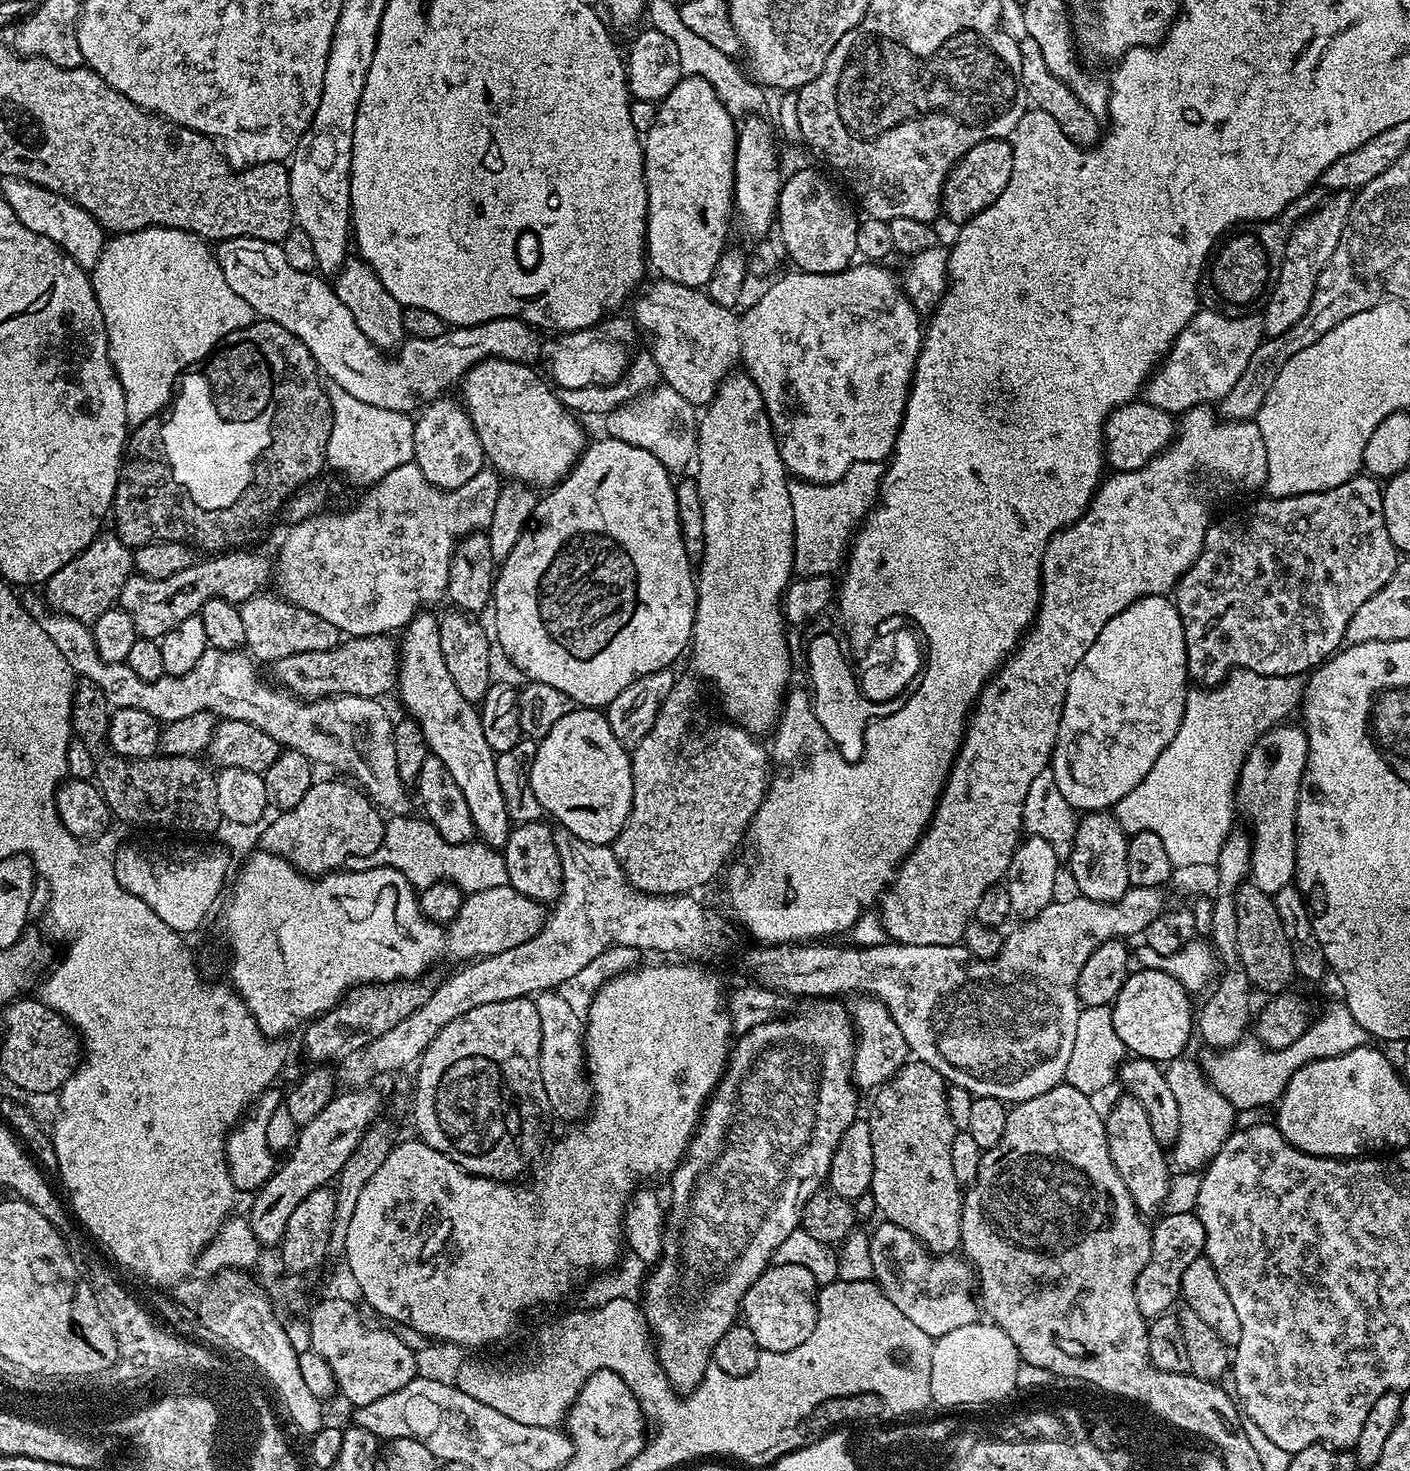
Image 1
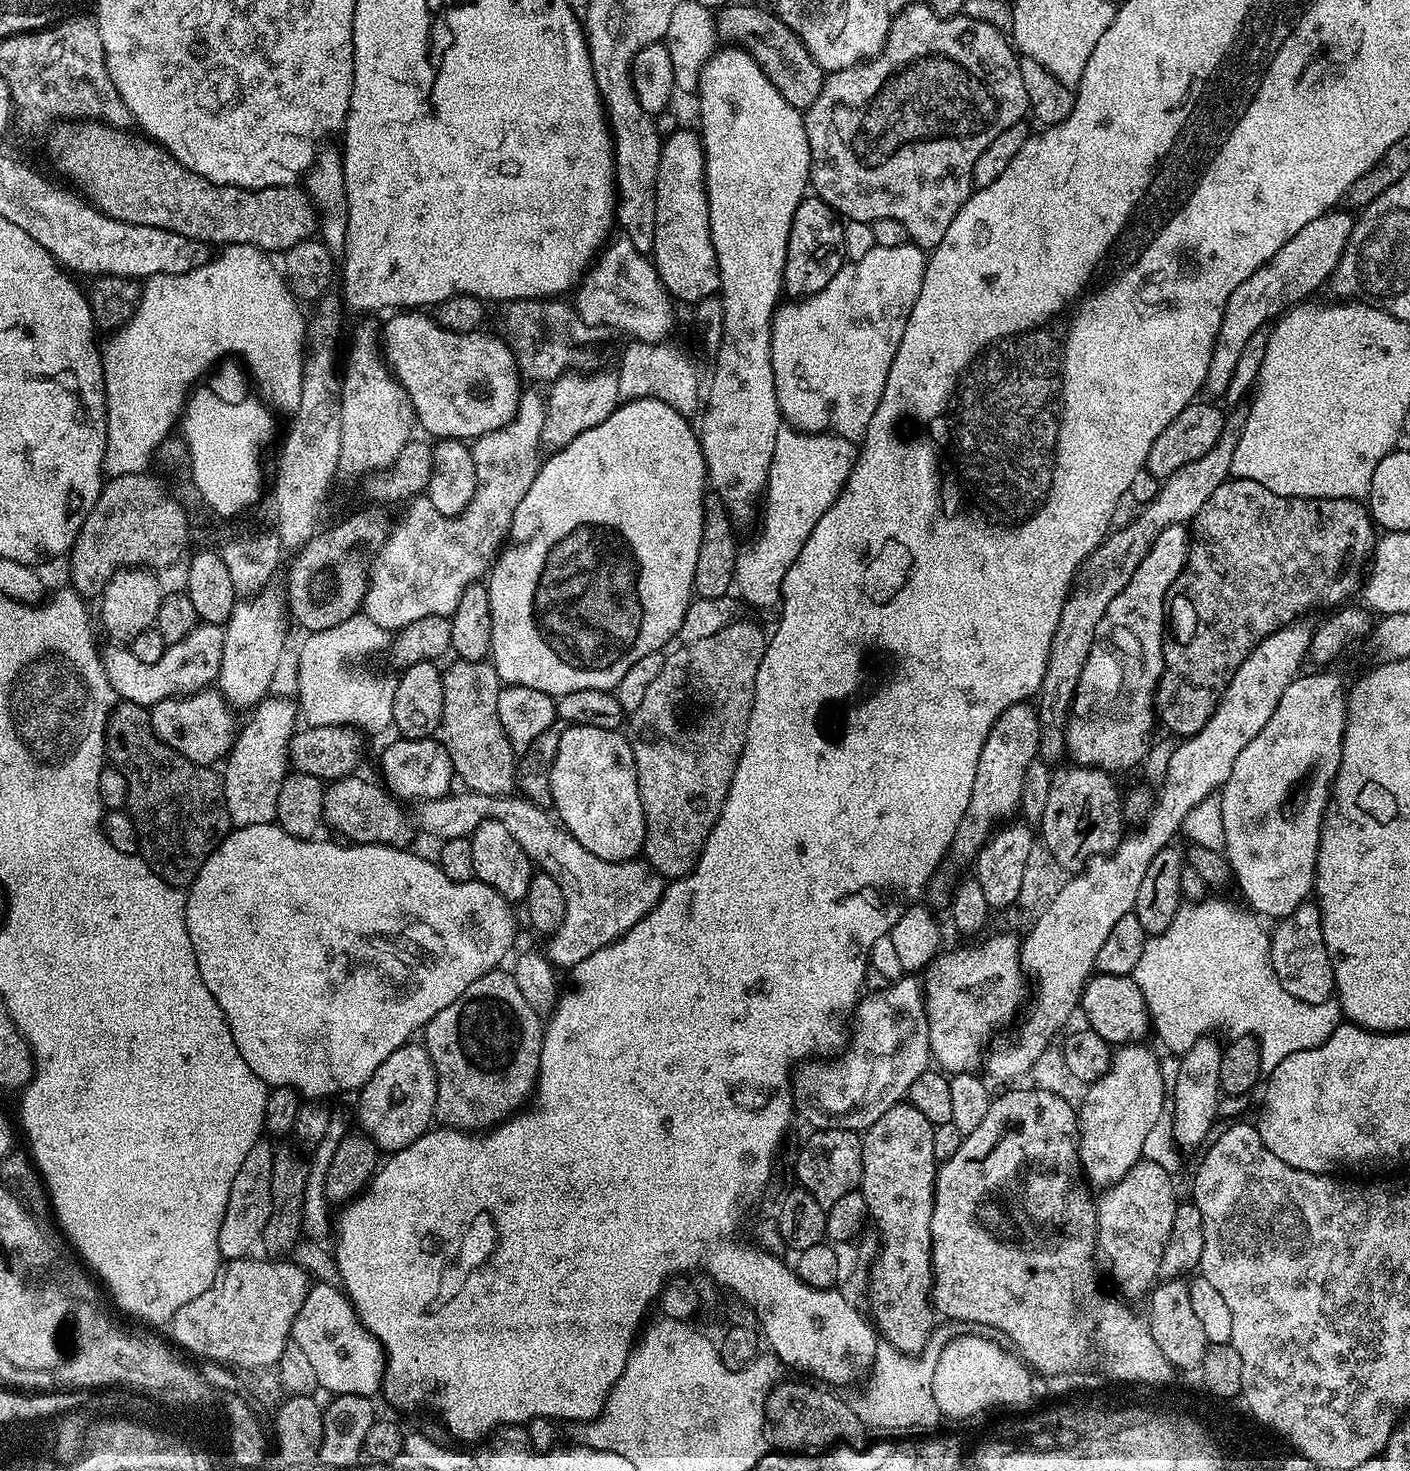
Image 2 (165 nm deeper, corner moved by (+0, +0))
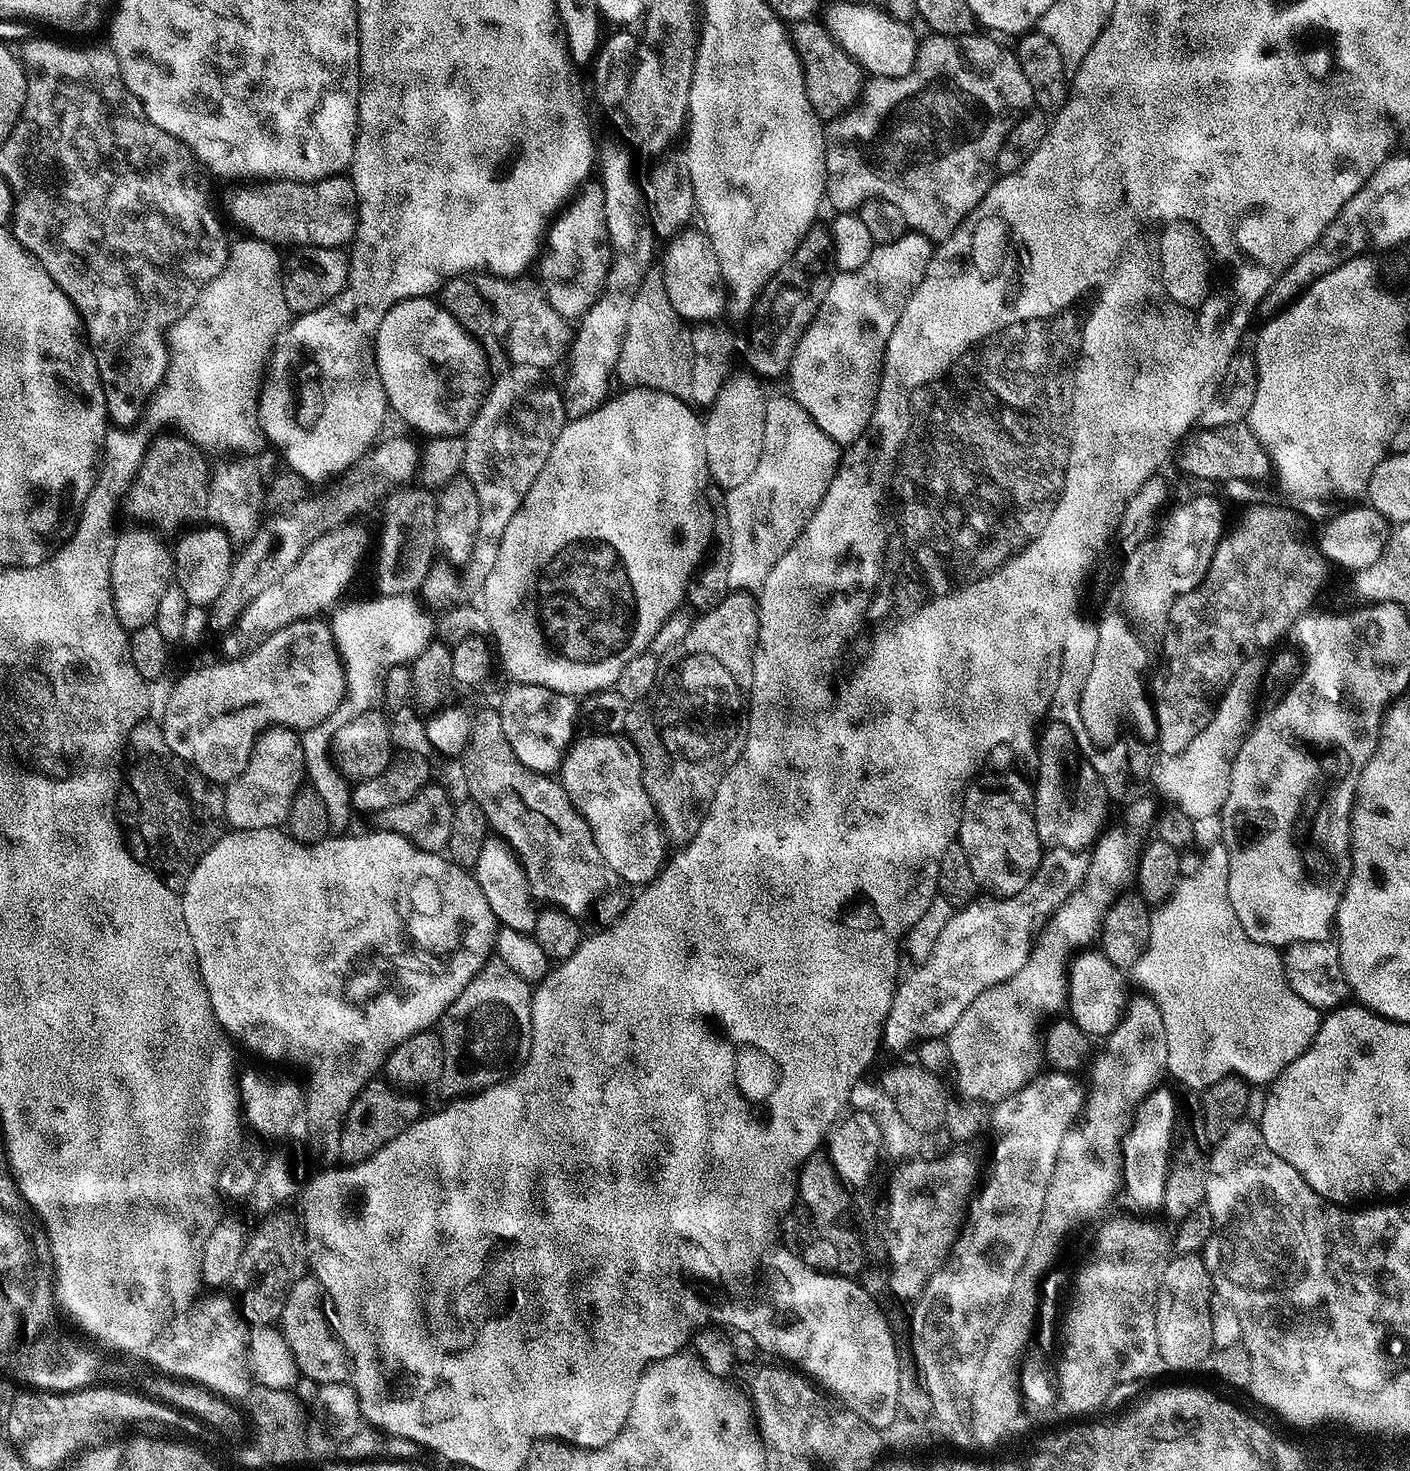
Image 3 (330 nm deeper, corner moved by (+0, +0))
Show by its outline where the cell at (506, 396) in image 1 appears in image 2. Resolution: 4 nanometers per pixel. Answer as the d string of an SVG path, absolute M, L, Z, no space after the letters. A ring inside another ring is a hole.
M400 310L395 314L389 315L392 317L385 324L382 324L382 352L386 357L388 367L392 370L393 376L396 377L396 381L406 390L406 394L410 398L415 423L419 427L421 424L432 435L432 438L442 440L464 440L465 438L469 438L468 436L482 438L486 434L490 434L494 430L498 430L510 423L516 413L516 407L520 401L520 393L522 391L522 377L516 367L516 359L513 358L512 351L495 334L489 334L487 336L487 331L484 330L458 334L454 330L446 330L442 326L438 326L431 315L423 316L422 313L423 311L420 310Z

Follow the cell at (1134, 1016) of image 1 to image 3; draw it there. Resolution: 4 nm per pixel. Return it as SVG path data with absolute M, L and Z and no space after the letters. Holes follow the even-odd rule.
M1099 950L1081 951L1069 963L1066 1012L1089 1038L1106 1038L1123 1018L1130 999L1130 992L1124 989L1124 976L1125 973Z

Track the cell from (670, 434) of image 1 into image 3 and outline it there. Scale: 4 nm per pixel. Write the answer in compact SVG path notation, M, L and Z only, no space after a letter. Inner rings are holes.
M656 270L650 271L645 274L642 286L638 286L634 302L630 302L630 322L626 322L615 379L630 388L653 388L688 398L691 369L692 334L689 325L676 313L674 306L670 306L663 275Z

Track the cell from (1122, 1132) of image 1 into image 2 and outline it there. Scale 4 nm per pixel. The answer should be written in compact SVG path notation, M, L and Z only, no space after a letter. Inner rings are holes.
M1141 1158L1118 1183L1111 1185L1101 1195L1105 1195L1104 1197L1096 1200L1096 1247L1102 1260L1104 1256L1109 1270L1112 1271L1113 1282L1120 1287L1119 1295L1129 1301L1136 1302L1139 1296L1147 1297L1160 1275L1159 1267L1162 1265L1168 1239L1171 1238L1174 1212L1178 1205L1172 1180L1173 1177L1162 1166Z

